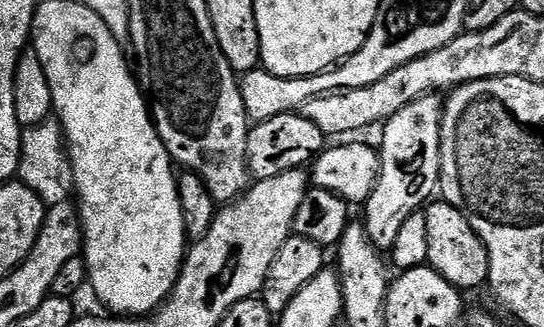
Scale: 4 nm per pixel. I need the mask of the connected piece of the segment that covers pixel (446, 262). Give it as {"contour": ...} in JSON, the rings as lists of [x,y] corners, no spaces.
{"contour":[[[436,200],[423,211],[426,216],[427,265],[437,270],[450,285],[461,292],[476,290],[488,281],[488,253],[474,232],[470,220],[450,203]]]}

